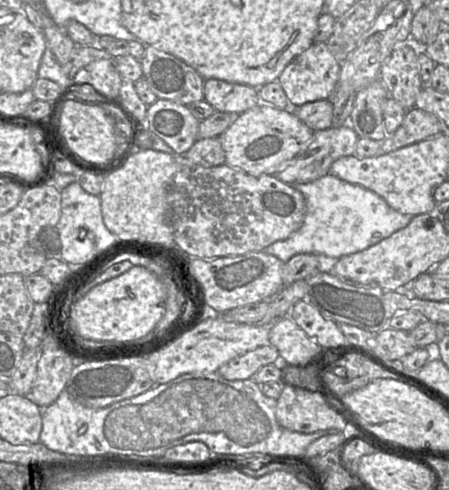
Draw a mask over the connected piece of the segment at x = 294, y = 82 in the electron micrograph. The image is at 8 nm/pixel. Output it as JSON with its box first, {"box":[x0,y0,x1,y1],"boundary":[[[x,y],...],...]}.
{"box":[277,42,340,109],"boundary":[[[325,42],[313,43],[296,56],[277,78],[289,100],[290,107],[296,109],[307,102],[328,99],[336,88],[340,75],[340,64]]]}

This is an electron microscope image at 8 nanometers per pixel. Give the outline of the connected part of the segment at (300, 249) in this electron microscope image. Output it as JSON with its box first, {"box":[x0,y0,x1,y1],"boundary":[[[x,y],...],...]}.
{"box":[262,174,413,264],"boundary":[[[331,174],[312,182],[291,185],[305,198],[304,221],[288,238],[278,240],[262,250],[284,263],[296,254],[310,253],[325,258],[325,264],[328,264],[328,261],[336,261],[369,248],[405,228],[413,218],[411,214],[402,214],[391,208],[376,193]]]}

